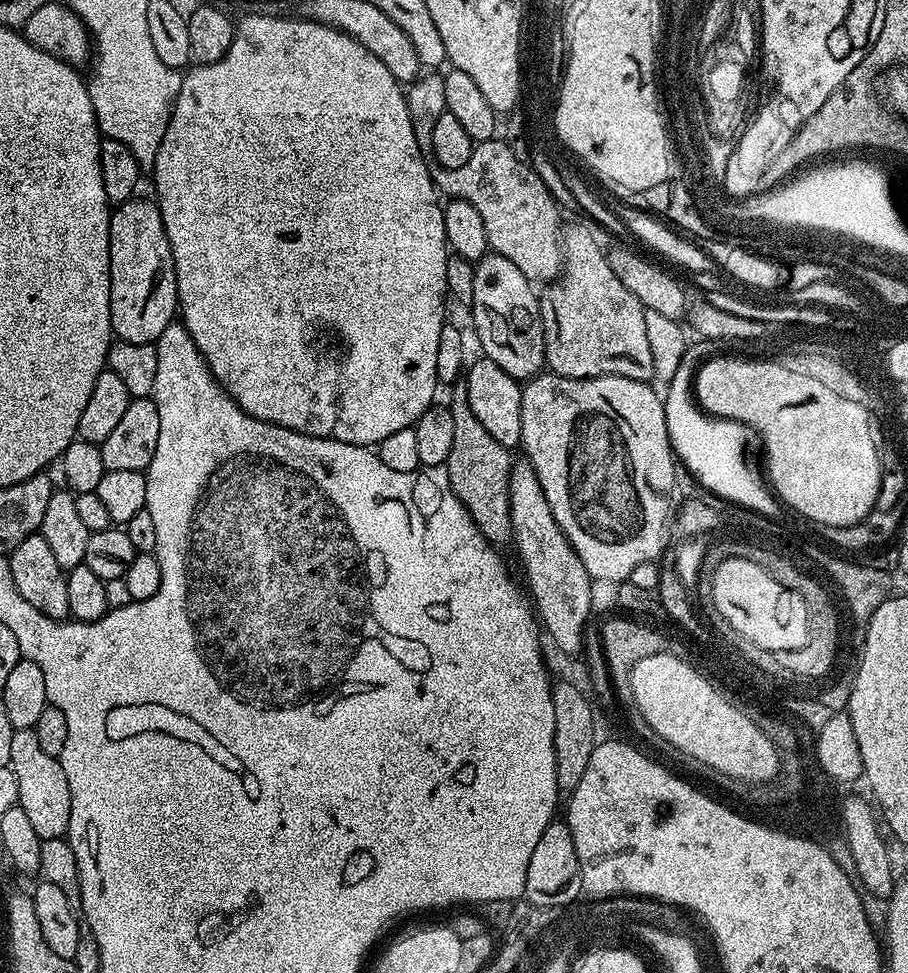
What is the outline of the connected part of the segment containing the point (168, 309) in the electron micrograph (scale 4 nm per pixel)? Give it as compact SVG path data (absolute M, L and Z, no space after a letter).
M133 198L124 204L117 204L110 212L110 322L113 333L119 339L150 344L177 319L176 275L166 226L162 226L160 205L152 198L140 199Z

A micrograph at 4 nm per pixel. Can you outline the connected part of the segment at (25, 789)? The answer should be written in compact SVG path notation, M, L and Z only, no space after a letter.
M18 728L10 742L10 767L18 777L19 807L26 810L29 821L34 826L38 838L64 838L70 826L70 782L62 770L59 759L42 750L42 745L30 728Z

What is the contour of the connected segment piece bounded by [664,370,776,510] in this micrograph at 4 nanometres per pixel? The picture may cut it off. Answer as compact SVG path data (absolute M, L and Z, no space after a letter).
M681 371L667 388L664 413L672 450L679 463L683 467L685 464L710 491L725 496L733 505L737 506L743 501L750 508L764 510L770 503L770 486L776 481L776 476L772 476L772 452L768 452L768 436L764 436L764 428L760 428L760 424L752 424L752 420L744 420L744 416L728 416L728 412L716 412L716 408L708 408L708 404L704 404L704 396L696 393L696 377L691 371Z

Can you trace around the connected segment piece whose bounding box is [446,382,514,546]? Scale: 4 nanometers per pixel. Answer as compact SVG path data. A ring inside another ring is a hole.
M463 382L451 385L452 401L450 407L454 414L454 443L450 445L450 458L447 462L450 486L466 506L470 518L478 530L493 546L509 543L512 540L512 523L510 522L510 474L514 463L513 453L494 442L489 432L482 427L482 422L470 410L470 402Z

